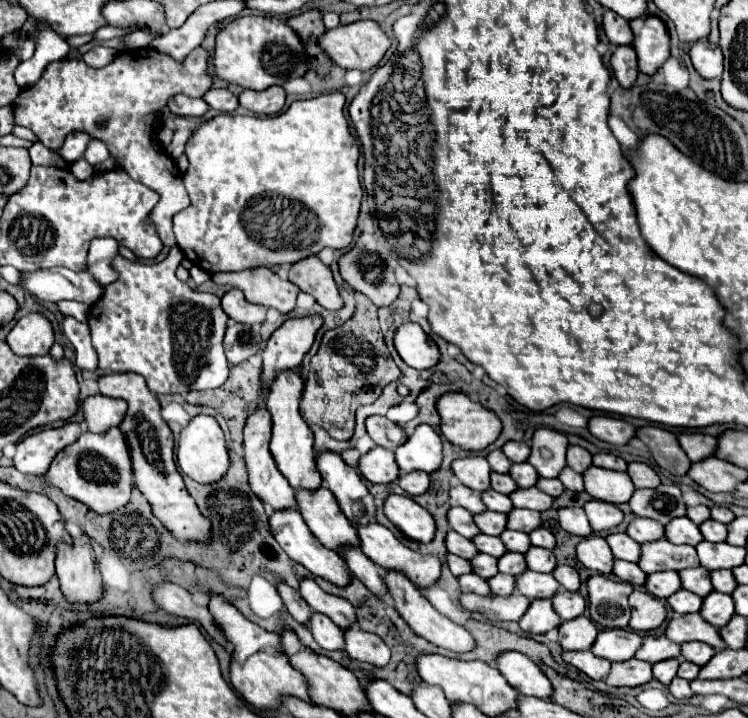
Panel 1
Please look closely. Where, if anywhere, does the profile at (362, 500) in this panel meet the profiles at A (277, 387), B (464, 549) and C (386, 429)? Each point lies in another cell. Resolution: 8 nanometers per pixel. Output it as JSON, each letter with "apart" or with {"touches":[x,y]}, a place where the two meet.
{"A":{"touches":[317,469]},"B":"apart","C":"apart"}

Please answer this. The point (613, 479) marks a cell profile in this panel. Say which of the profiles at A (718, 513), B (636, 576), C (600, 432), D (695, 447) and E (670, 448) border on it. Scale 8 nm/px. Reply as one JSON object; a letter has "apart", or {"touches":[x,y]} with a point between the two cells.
{"A":"apart","B":"apart","C":"apart","D":"apart","E":"apart"}

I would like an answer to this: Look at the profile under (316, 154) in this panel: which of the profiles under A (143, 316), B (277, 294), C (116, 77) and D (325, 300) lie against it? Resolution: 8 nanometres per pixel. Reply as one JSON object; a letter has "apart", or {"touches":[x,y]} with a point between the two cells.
{"A":{"touches":[180,249]},"B":{"touches":[243,269]},"C":{"touches":[182,209]},"D":{"touches":[304,257]}}

